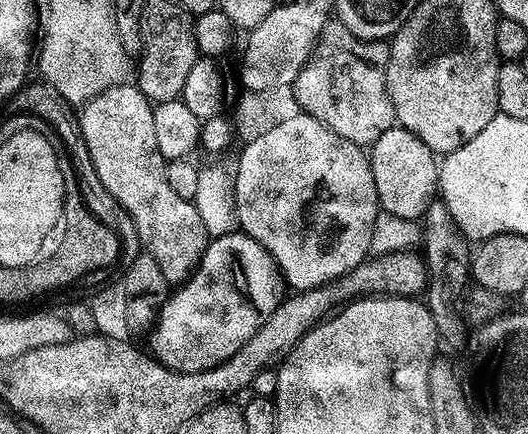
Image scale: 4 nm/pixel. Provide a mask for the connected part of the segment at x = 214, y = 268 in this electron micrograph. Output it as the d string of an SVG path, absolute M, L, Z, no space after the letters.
M231 233L211 238L194 274L163 302L162 312L149 336L154 346L152 354L165 367L180 373L200 373L204 369L212 369L231 359L248 341L248 337L252 337L252 333L256 333L256 329L272 317L287 291L288 284L278 263L253 237L245 233Z

